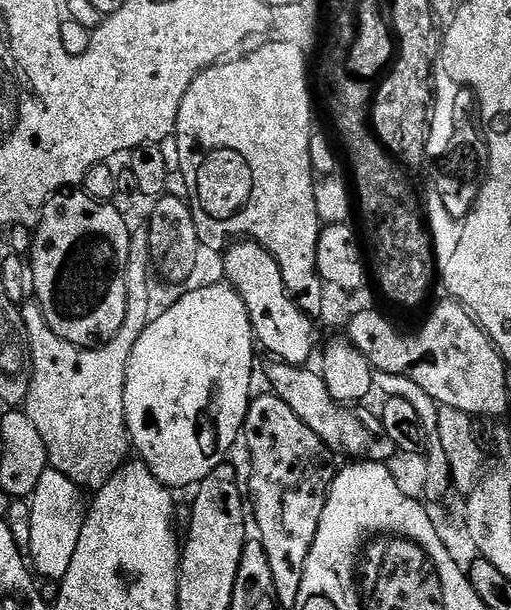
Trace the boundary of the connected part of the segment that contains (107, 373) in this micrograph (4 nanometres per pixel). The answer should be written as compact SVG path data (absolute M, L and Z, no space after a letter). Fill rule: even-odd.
M29 302L20 308L30 334L30 344L35 345L35 359L32 363L32 381L28 387L31 391L31 409L29 418L38 426L42 442L46 446L48 463L57 468L66 478L81 486L99 485L108 479L117 468L125 463L124 455L130 452L128 423L124 413L124 375L128 365L128 352L112 346L93 346L79 348L76 344L66 342L54 334L46 322L44 311L35 302Z

